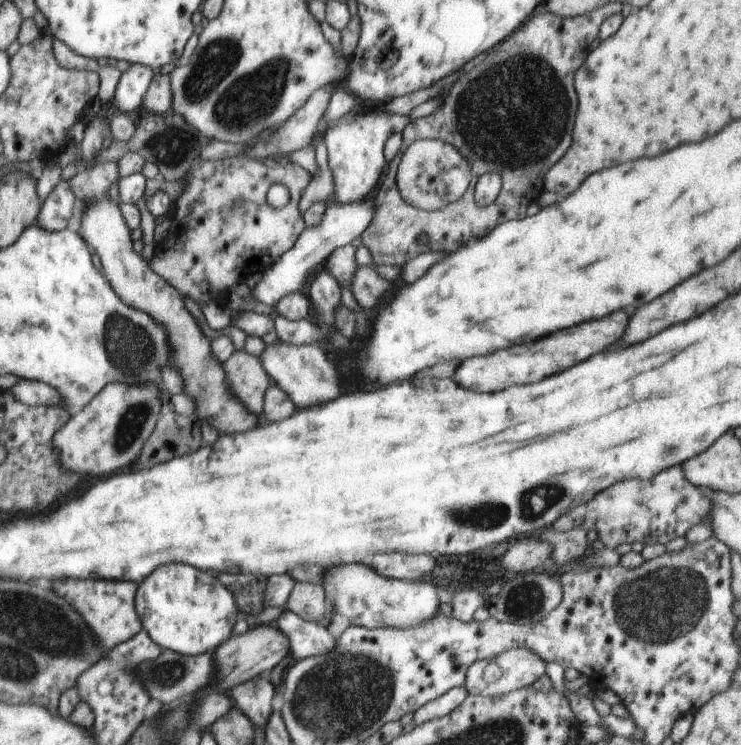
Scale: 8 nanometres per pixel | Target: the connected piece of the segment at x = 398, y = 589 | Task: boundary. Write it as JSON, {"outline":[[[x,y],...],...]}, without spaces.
{"outline":[[[340,564],[324,569],[322,588],[326,602],[333,614],[346,616],[352,625],[369,629],[398,627],[414,628],[416,624],[428,622],[440,611],[438,592],[426,582],[404,581],[380,576],[366,564]]]}

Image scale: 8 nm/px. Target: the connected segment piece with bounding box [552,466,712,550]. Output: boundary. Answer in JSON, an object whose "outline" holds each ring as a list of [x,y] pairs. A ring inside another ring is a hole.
{"outline":[[[680,466],[668,468],[648,480],[624,480],[612,484],[604,492],[596,494],[592,502],[572,508],[557,518],[552,526],[562,534],[570,529],[579,528],[586,534],[600,537],[602,543],[610,550],[619,544],[642,542],[648,544],[668,544],[671,540],[685,534],[700,521],[708,520],[712,512],[712,500],[706,496],[701,487],[690,484],[684,478]]]}

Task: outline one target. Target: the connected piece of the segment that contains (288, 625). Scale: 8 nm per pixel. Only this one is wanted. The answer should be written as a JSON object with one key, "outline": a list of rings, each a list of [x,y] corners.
{"outline":[[[282,610],[276,621],[278,629],[288,636],[292,656],[296,660],[322,656],[336,646],[336,638],[328,632],[325,624],[306,622],[294,611]]]}

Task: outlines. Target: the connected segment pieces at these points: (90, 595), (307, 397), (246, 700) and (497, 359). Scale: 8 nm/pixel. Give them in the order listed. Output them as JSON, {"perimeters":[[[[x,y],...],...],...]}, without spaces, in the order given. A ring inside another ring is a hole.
{"perimeters":[[[[62,580],[54,582],[54,590],[66,598],[74,608],[80,610],[80,616],[92,634],[98,639],[103,653],[107,653],[119,644],[130,640],[143,630],[142,622],[136,614],[134,598],[136,598],[136,584],[132,582],[106,582],[106,580]]],[[[276,342],[276,344],[266,346],[266,350],[260,354],[259,359],[272,383],[288,394],[298,410],[304,410],[304,408],[310,408],[316,404],[324,404],[344,391],[338,390],[336,368],[317,343],[294,346],[287,342]]],[[[256,676],[252,680],[242,682],[230,690],[226,690],[228,698],[234,702],[258,728],[266,728],[274,708],[272,708],[272,698],[274,698],[274,685],[270,680]]],[[[620,310],[620,312],[614,312],[606,318],[602,318],[602,320],[592,320],[592,322],[578,324],[574,328],[566,328],[562,332],[556,332],[556,334],[546,336],[546,338],[536,340],[536,342],[512,346],[512,348],[494,352],[490,356],[470,358],[456,368],[454,382],[460,384],[462,388],[468,388],[474,392],[498,392],[498,390],[504,390],[504,388],[514,386],[514,384],[540,382],[546,376],[564,372],[566,368],[570,368],[578,362],[586,360],[588,356],[598,354],[604,348],[608,348],[612,342],[616,342],[624,334],[626,322],[628,322],[628,316]]]]}

